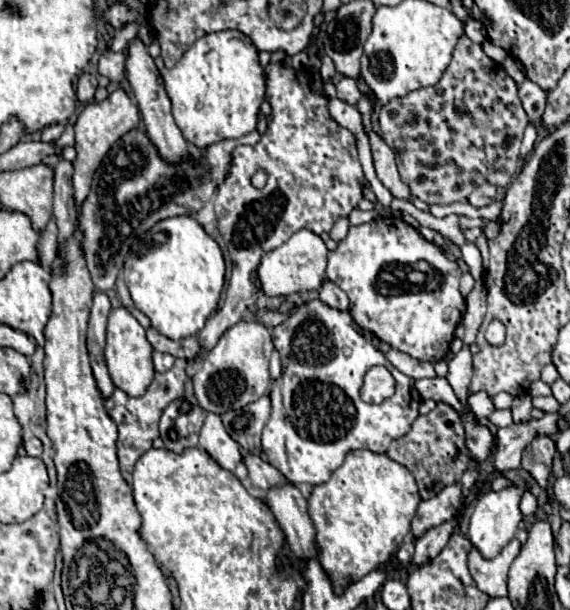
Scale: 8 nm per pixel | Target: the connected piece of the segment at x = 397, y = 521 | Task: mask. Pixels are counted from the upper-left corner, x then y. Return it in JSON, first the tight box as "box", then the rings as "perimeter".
{"box":[308,451,420,593],"perimeter":[[[350,451],[330,481],[316,485],[308,497],[308,511],[316,525],[320,561],[336,593],[348,581],[358,581],[384,563],[410,533],[410,521],[420,503],[412,473],[388,455]]]}

